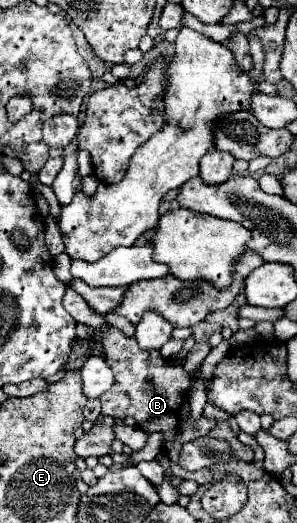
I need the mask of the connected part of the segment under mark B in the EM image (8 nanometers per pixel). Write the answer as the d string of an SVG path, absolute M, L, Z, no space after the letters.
M108 327L106 331L106 345L104 345L104 357L108 367L114 371L114 385L108 393L104 393L102 401L102 413L110 415L110 417L134 417L138 427L144 429L146 433L152 431L164 431L164 449L172 461L172 471L176 477L180 479L194 479L200 485L212 483L212 473L210 469L200 469L200 471L186 471L178 465L178 457L180 457L180 449L184 443L196 441L198 437L208 437L212 435L214 439L226 439L230 443L230 447L240 453L240 461L250 463L254 457L254 451L246 445L242 445L236 435L232 433L230 425L226 421L214 421L214 419L206 419L200 417L198 421L194 421L190 417L190 405L188 405L188 381L190 375L184 373L182 367L172 367L166 359L162 359L160 353L148 353L142 351L136 345L136 339L128 339L124 337L122 331L118 331L116 327Z

